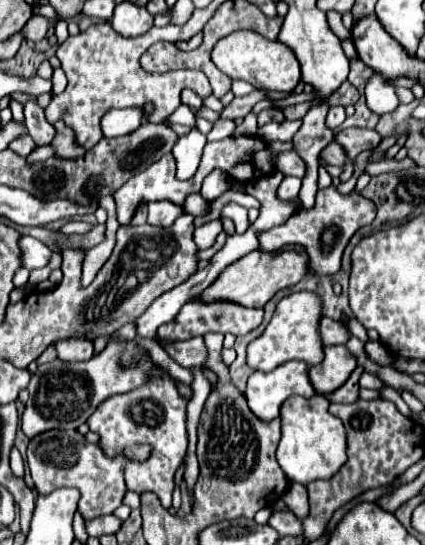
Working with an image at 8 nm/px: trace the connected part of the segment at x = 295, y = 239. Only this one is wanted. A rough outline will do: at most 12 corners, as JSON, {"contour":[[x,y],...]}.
{"contour":[[335,186],[285,224],[257,234],[261,252],[303,246],[311,274],[335,276],[375,204]]}

